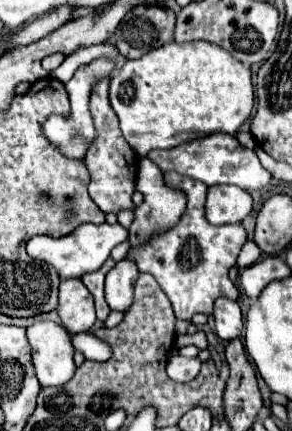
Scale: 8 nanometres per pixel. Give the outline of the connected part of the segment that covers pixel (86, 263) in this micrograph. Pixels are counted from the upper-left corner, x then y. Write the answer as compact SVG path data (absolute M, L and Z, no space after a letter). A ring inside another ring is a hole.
M83 223L73 233L65 235L65 237L59 237L59 239L37 235L27 243L27 251L33 259L51 263L59 271L61 279L71 279L71 277L81 277L83 273L89 273L89 271L97 271L109 259L111 249L115 245L123 243L127 237L129 237L127 229L123 229L119 223L115 223L115 225Z

